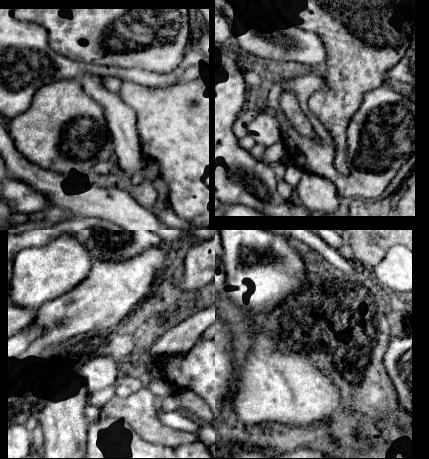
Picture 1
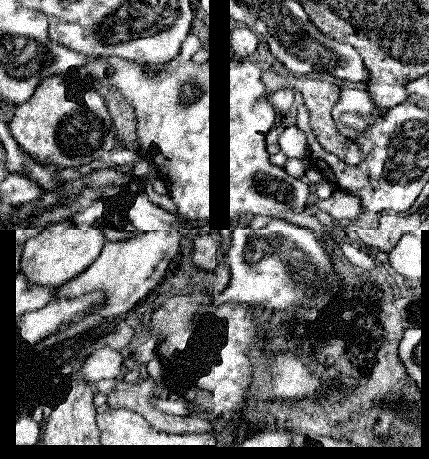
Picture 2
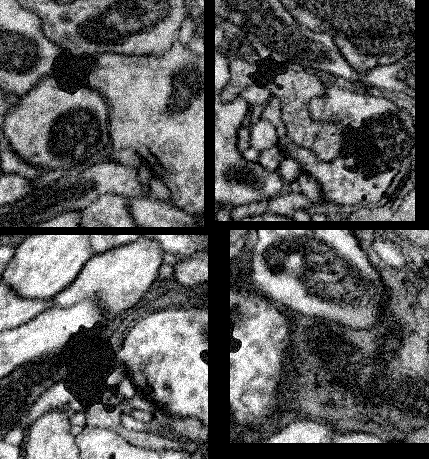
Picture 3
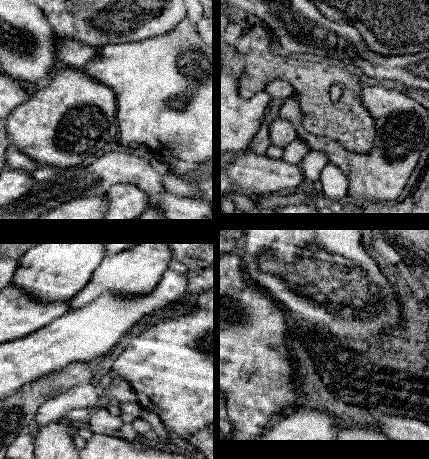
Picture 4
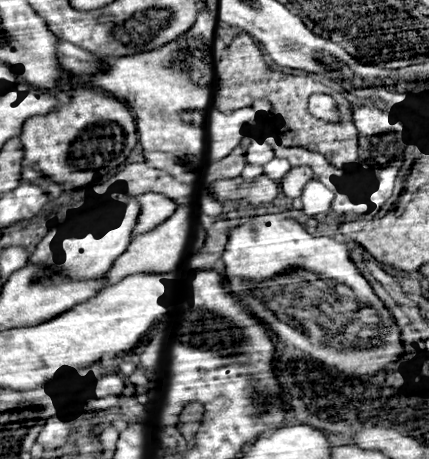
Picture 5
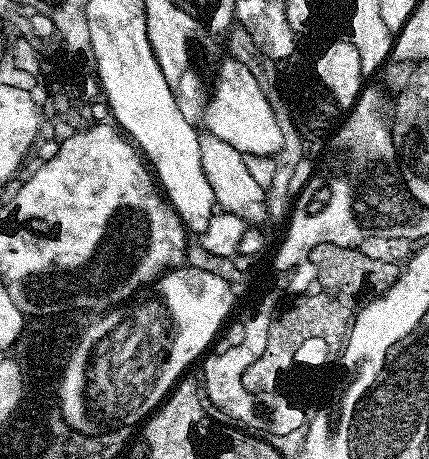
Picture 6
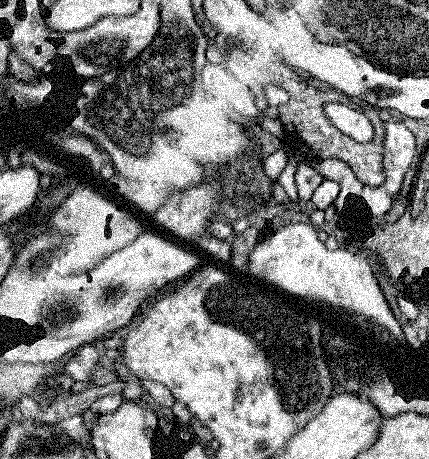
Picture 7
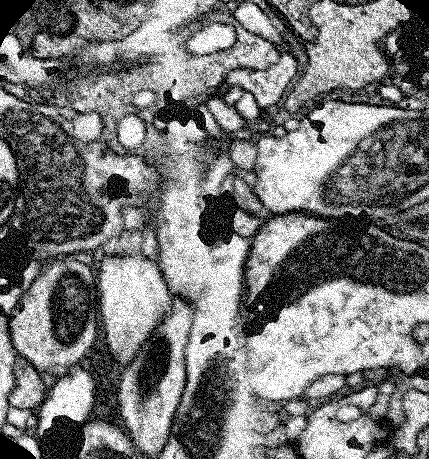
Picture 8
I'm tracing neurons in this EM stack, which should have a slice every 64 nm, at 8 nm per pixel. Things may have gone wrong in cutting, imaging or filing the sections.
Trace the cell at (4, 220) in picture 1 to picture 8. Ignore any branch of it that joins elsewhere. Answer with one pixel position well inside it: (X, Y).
(29, 393)

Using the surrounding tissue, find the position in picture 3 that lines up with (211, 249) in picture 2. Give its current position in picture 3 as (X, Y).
(189, 268)

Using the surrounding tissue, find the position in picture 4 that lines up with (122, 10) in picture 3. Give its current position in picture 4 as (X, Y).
(130, 2)

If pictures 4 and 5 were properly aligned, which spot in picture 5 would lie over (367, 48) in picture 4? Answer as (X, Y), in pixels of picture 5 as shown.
(347, 64)

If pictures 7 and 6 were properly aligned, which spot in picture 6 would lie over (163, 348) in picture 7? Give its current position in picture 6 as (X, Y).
(90, 158)

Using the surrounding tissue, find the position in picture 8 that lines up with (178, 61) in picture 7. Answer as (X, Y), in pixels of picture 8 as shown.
(50, 144)

